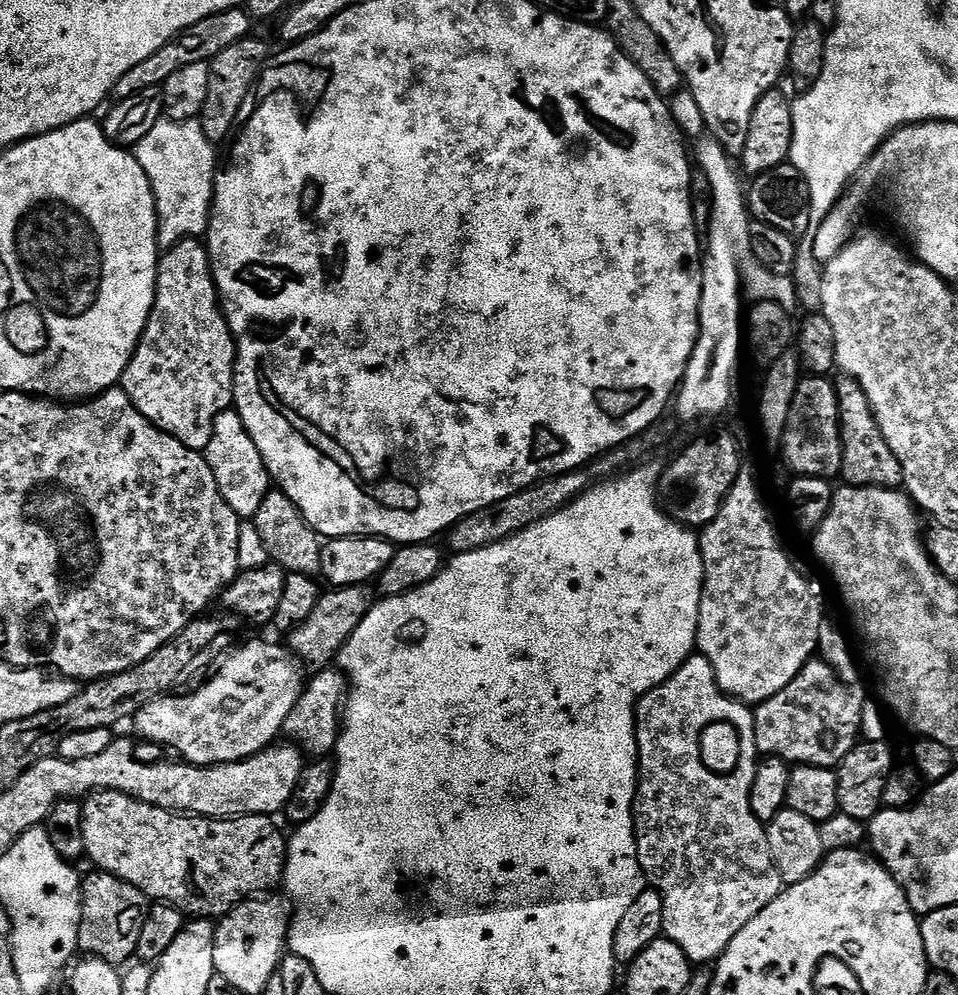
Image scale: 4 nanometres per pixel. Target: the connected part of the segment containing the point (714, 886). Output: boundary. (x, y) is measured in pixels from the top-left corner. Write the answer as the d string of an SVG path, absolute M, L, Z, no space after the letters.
M693 654L688 657L678 671L670 677L666 682L662 682L654 690L650 690L644 695L641 700L636 701L636 755L638 757L638 779L636 781L636 797L632 803L632 828L636 831L636 853L640 859L640 868L644 872L644 879L651 887L655 888L660 893L660 897L664 900L662 902L662 910L664 911L664 930L663 935L683 950L688 955L689 961L696 966L704 966L709 962L719 961L720 956L730 946L730 942L738 934L738 930L742 930L742 926L746 926L746 922L750 922L750 918L754 918L762 911L767 904L769 904L782 891L782 881L778 870L772 861L770 854L770 846L768 845L768 833L765 825L761 824L758 818L754 818L752 807L750 806L750 786L754 786L754 774L756 773L756 765L758 763L758 753L756 751L756 739L754 738L754 722L752 717L754 715L753 709L747 704L742 704L738 700L733 700L732 697L726 695L716 684L716 679L712 673L712 667L708 664L708 659L699 654Z

